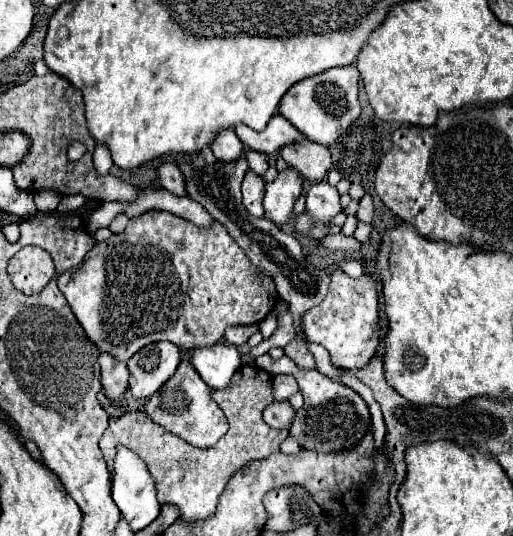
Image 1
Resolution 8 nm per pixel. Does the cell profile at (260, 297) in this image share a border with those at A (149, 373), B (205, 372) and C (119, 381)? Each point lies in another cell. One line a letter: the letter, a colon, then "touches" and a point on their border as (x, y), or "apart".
A: touches (150, 343)
B: touches (205, 344)
C: touches (114, 356)

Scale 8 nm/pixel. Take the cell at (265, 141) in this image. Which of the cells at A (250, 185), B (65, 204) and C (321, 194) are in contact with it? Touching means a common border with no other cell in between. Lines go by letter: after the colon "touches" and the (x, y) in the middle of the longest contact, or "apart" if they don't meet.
A: apart
B: apart
C: apart

